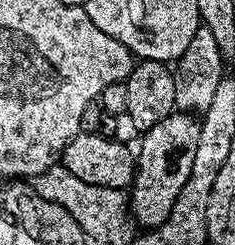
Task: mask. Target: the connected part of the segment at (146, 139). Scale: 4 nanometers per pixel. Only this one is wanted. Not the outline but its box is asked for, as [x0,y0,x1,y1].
[129,111,200,229]

